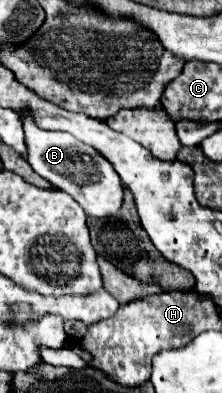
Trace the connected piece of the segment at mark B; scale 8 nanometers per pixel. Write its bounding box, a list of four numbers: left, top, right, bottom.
[22,113,124,217]

